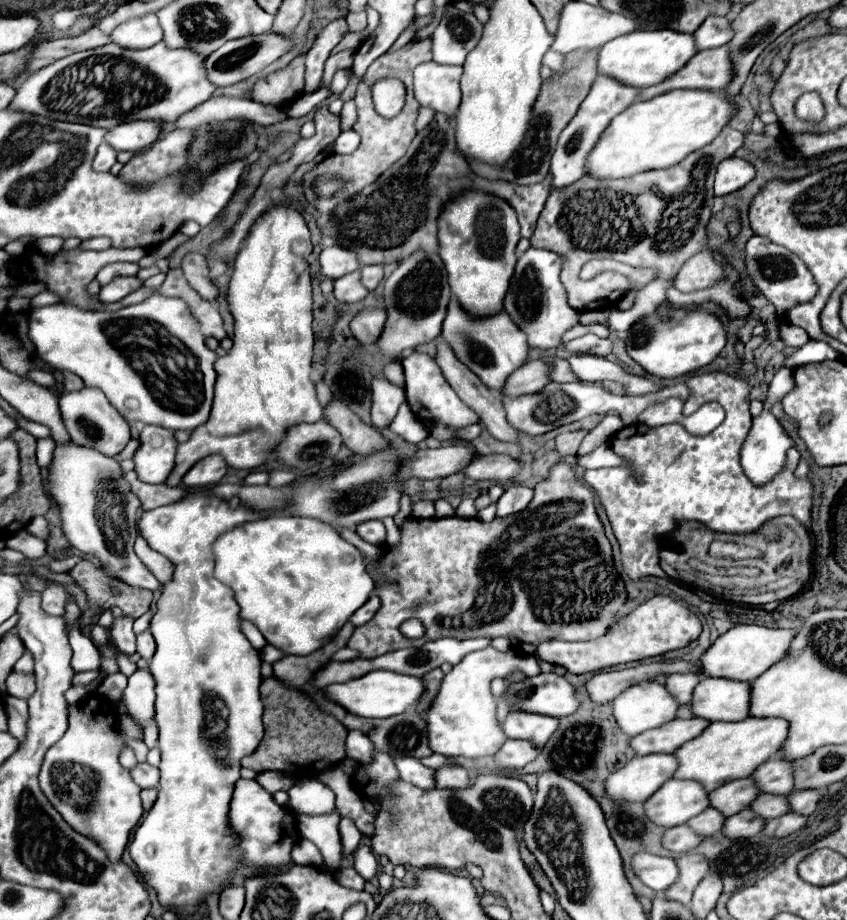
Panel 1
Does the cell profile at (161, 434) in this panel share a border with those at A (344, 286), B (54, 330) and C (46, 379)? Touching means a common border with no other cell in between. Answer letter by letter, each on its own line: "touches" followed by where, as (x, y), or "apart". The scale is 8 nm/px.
A: apart
B: touches (159, 425)
C: apart

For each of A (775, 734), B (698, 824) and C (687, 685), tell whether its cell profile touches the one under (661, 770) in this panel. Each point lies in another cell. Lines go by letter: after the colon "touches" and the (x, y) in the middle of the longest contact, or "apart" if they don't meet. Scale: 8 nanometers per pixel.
A: touches (677, 764)
B: apart
C: apart

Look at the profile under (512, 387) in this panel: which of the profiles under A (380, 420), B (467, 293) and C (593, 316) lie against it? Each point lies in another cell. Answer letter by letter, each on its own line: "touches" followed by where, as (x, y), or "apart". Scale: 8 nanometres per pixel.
A: apart
B: apart
C: apart

